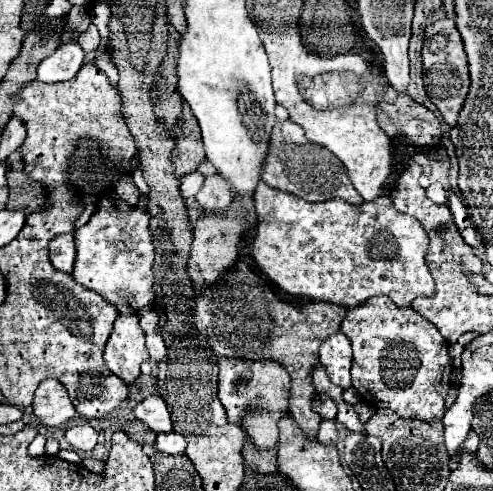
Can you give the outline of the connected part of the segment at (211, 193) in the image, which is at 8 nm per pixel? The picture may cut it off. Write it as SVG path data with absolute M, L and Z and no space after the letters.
M210 175L204 179L202 189L196 193L196 201L202 209L210 209L214 213L220 213L222 209L226 209L232 201L234 193L230 189L230 185L220 179L220 175Z

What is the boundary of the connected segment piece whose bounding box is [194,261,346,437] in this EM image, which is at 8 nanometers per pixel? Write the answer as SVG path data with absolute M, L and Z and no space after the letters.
M236 261L214 285L194 293L194 325L202 337L202 343L212 347L216 355L280 361L292 379L290 415L306 431L306 435L316 437L322 419L310 409L312 395L316 393L310 381L310 373L318 361L320 343L330 333L340 331L346 309L324 301L290 305L278 299L268 283L270 281L264 275L254 273L244 261Z

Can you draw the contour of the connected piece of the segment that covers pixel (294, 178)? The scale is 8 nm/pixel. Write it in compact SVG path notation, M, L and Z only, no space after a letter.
M290 119L274 123L274 129L270 133L270 147L268 147L260 177L262 181L266 181L266 185L298 195L312 203L328 201L334 197L342 197L352 205L362 203L362 197L350 183L342 161L336 155L332 155L328 149L310 143L304 135L304 129L300 129L300 125L294 125Z

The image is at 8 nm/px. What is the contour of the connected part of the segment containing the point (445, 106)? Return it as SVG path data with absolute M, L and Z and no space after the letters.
M452 19L434 21L424 29L424 47L422 47L422 79L426 93L430 101L438 107L442 119L452 127L456 125L460 107L464 105L470 77L468 77L468 61L464 53L462 37L456 29L456 23Z

